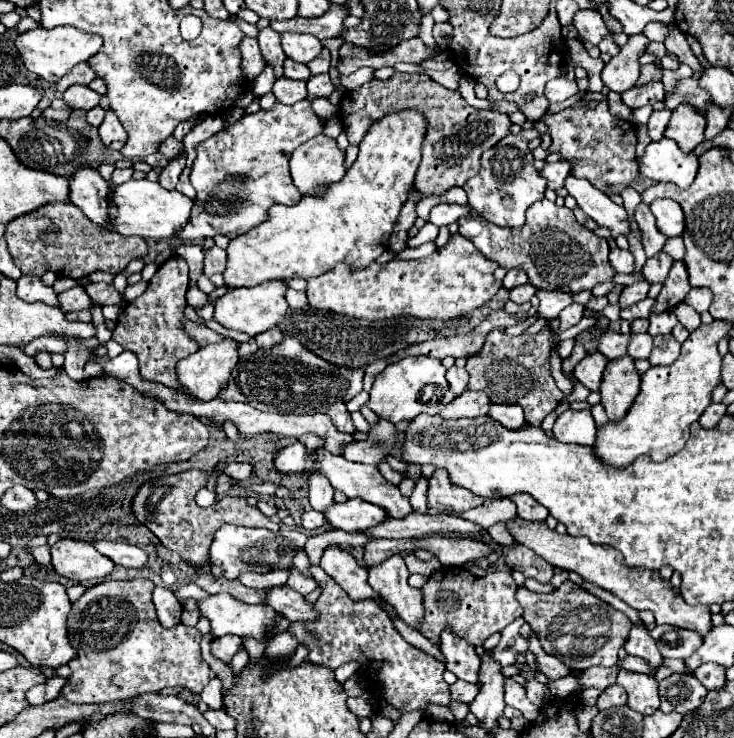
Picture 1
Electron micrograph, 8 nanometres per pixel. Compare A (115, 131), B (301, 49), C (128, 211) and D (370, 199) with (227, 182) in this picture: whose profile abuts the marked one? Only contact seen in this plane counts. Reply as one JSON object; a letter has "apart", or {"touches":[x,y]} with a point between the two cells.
{"A":"apart","B":"apart","C":{"touches":[187,221]},"D":{"touches":[268,216]}}

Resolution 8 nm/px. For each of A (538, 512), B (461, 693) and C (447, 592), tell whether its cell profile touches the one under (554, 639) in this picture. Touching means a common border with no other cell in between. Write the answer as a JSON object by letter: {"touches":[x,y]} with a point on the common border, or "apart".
{"A":"apart","B":"apart","C":{"touches":[518,602]}}

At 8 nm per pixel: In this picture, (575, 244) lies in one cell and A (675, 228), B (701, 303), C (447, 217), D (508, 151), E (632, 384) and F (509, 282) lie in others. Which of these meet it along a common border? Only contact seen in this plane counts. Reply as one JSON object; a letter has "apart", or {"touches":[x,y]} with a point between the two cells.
{"A":"apart","B":"apart","C":{"touches":[464,217]},"D":{"touches":[505,226]},"E":"apart","F":{"touches":[523,269]}}

